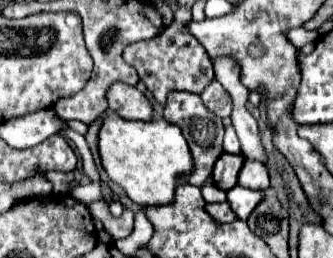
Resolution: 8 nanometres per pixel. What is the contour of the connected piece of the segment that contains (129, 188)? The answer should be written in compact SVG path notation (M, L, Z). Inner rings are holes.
M108 111L98 131L98 153L108 177L138 205L170 203L178 175L192 171L192 157L184 135L176 125L170 125L164 119L138 123Z

